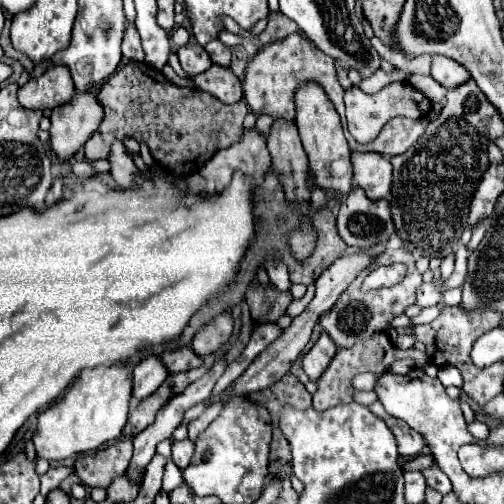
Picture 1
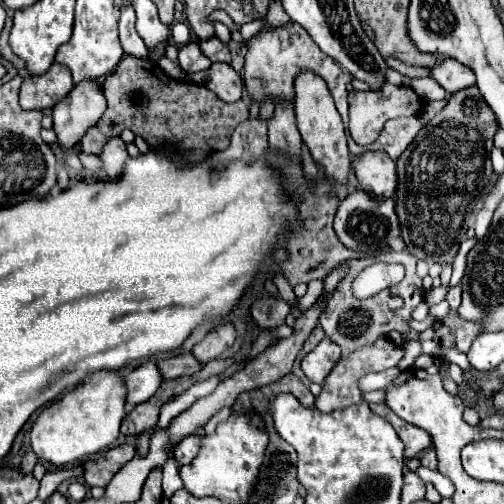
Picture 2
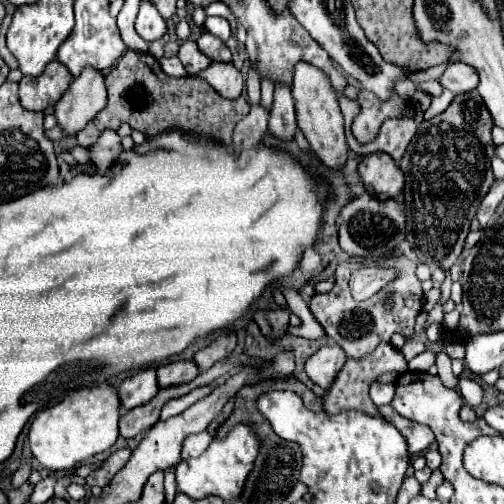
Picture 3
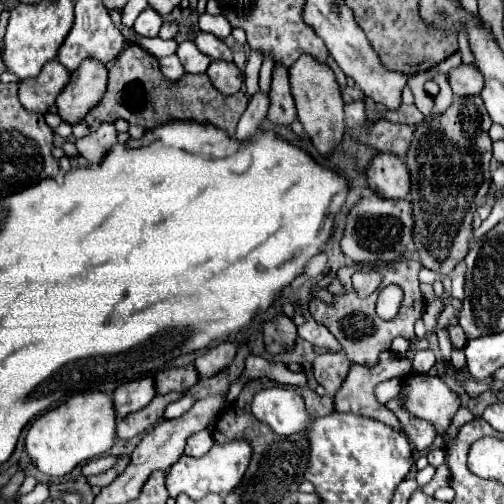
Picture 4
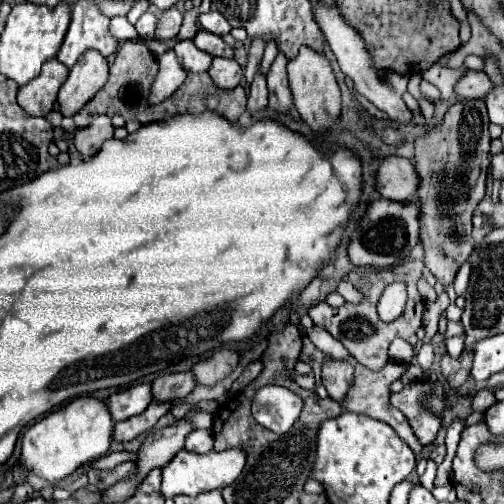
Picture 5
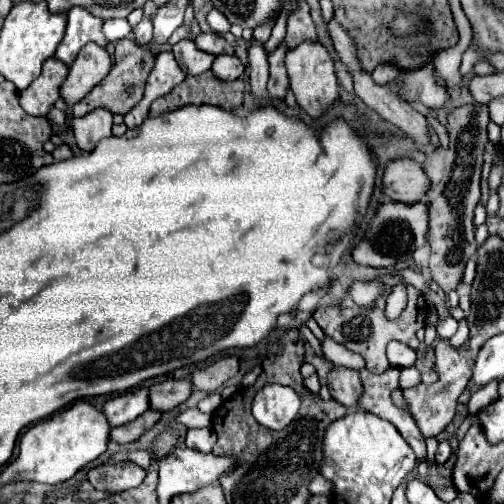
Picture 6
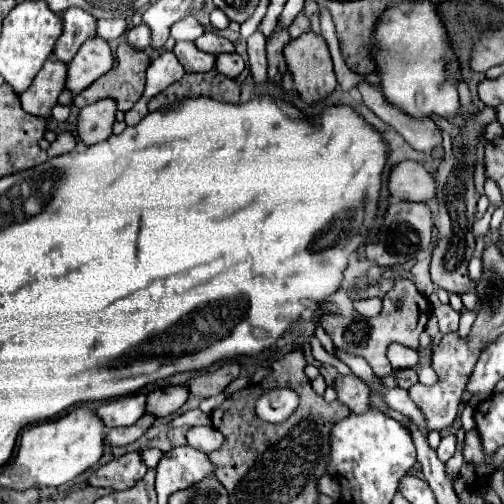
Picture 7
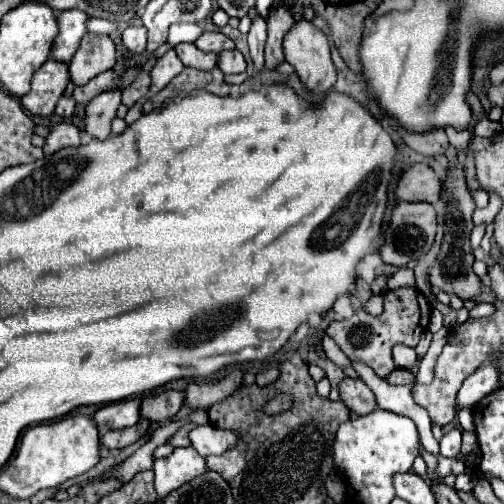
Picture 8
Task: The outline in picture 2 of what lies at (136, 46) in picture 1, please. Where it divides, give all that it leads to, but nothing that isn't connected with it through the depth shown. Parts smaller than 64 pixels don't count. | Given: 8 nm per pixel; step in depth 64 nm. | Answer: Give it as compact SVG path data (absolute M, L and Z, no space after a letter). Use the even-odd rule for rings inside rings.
M132 4L122 8L122 16L120 16L120 44L124 48L124 54L128 56L136 56L136 58L148 58L148 50L144 48L142 38L138 36L136 28L134 28L134 8Z

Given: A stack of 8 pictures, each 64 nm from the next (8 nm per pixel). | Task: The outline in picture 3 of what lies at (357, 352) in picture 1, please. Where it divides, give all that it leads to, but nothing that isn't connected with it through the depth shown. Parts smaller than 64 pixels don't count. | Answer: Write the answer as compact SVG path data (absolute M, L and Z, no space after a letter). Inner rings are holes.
M382 342L372 354L366 354L362 358L348 358L346 364L342 366L342 370L336 374L334 382L330 384L326 396L324 396L324 402L322 402L324 412L326 414L336 414L340 410L364 410L368 414L378 414L376 406L372 404L372 400L368 396L368 388L370 388L370 382L376 376L380 376L384 372L390 372L390 370L406 372L408 364L406 364L402 352L398 348L394 348L392 344L386 344L386 342Z

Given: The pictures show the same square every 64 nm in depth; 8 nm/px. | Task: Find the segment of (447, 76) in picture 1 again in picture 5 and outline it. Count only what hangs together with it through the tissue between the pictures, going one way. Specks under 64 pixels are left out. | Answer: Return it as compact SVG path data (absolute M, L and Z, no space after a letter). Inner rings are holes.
M466 70L464 76L456 82L454 92L462 98L484 98L484 94L492 88L492 82L488 80L488 76L484 72L476 72L476 70Z

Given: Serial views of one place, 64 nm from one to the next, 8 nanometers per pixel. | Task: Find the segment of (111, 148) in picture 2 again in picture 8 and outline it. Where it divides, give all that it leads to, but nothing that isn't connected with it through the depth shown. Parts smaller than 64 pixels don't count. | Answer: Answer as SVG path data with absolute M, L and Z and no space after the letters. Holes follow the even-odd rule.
M110 90L90 100L84 116L84 132L96 140L106 140L110 136L110 124L116 118L120 106L120 90Z

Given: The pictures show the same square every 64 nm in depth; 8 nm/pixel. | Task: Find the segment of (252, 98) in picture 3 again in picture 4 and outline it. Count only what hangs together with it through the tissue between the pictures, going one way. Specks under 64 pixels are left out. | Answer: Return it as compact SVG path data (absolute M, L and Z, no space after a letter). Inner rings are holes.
M250 52L250 60L248 60L248 66L244 72L244 86L246 86L248 96L254 96L254 92L258 90L258 72L260 72L262 60L264 60L264 56L260 52Z

